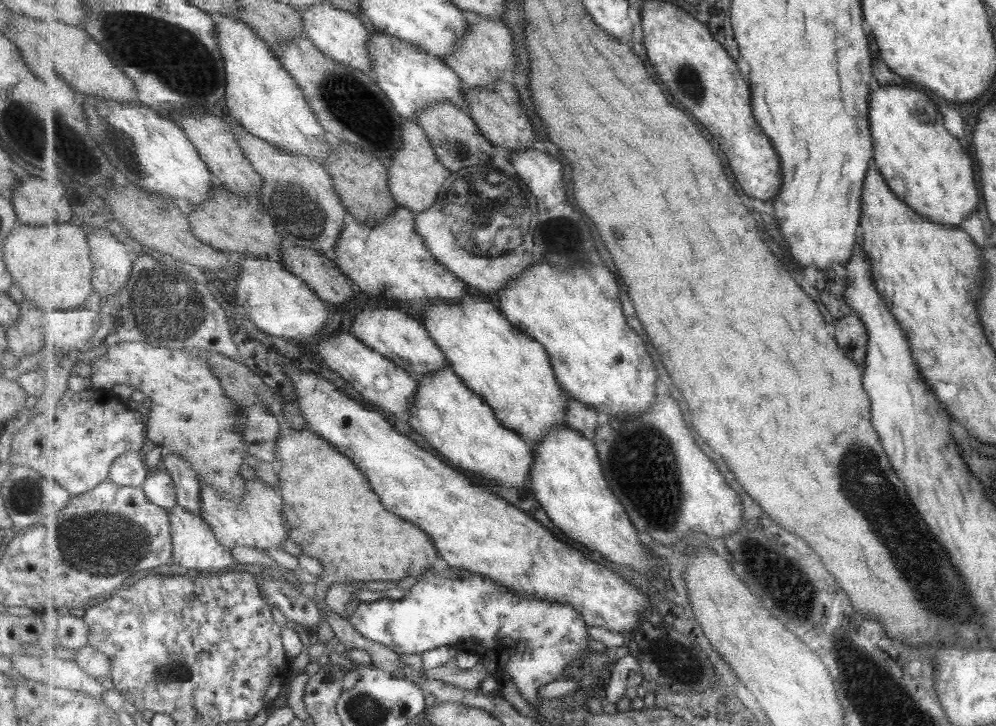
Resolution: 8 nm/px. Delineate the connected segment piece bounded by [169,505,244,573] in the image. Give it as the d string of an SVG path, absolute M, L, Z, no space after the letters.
M173 505L169 513L172 519L173 563L205 573L226 573L244 569L244 566L235 561L229 548L219 542L213 527L201 515L193 514L181 505Z

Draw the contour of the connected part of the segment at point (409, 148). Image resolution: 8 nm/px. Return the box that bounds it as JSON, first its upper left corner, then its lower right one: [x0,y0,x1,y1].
[389,118,451,214]

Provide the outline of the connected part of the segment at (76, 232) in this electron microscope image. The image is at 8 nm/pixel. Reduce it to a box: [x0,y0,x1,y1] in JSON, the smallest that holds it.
[1,220,95,311]

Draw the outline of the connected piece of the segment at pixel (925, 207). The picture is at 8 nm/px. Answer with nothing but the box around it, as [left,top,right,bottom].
[868,86,977,226]

